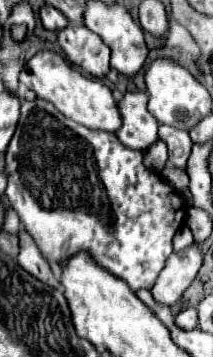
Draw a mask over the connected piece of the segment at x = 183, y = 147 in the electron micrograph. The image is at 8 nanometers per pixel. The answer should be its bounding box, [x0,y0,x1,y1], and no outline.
[158,124,192,168]

